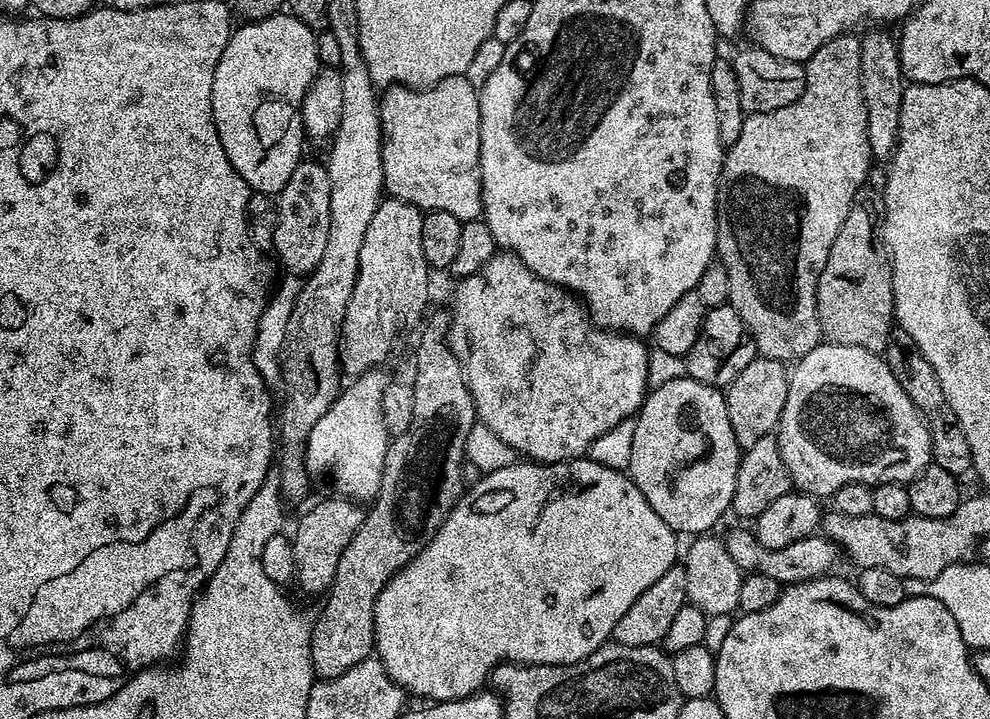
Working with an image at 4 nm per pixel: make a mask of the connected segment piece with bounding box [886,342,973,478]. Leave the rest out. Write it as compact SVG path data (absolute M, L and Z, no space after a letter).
M910 342L904 344L889 343L886 359L894 378L906 390L910 402L920 411L924 421L928 423L928 433L932 443L932 463L942 466L942 470L950 470L957 478L973 471L970 442L966 442L966 434L962 434L962 426L958 426L958 418L954 418L954 410L950 410L950 402L946 402L946 394L942 394L942 386L938 382L938 374L934 374L934 366L922 358L922 354Z

